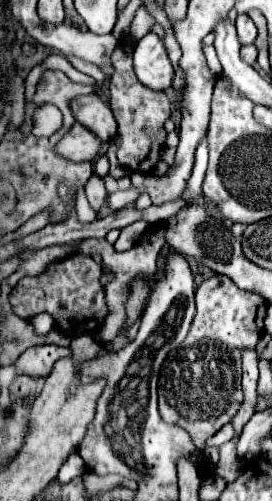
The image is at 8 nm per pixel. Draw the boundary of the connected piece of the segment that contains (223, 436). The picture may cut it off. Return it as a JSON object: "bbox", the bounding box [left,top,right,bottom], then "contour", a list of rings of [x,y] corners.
{"bbox":[206,423,235,447],"contour":[[[232,423],[224,425],[211,439],[206,443],[207,447],[219,447],[223,443],[230,441],[235,435]]]}

